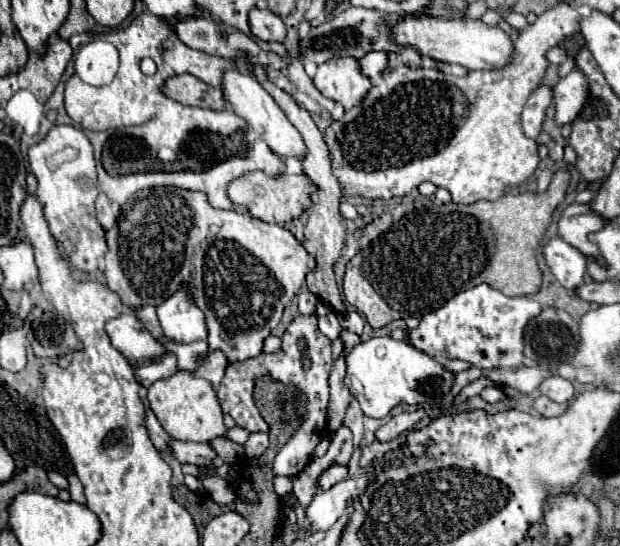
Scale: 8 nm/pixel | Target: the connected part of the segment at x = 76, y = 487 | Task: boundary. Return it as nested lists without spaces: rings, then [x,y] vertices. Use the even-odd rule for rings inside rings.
[[[68,474],[68,484],[70,484],[70,496],[72,496],[72,500],[74,502],[80,502],[80,504],[84,504],[86,502],[86,498],[84,498],[84,490],[82,490],[82,482],[80,482],[80,478],[76,476],[76,474]]]

